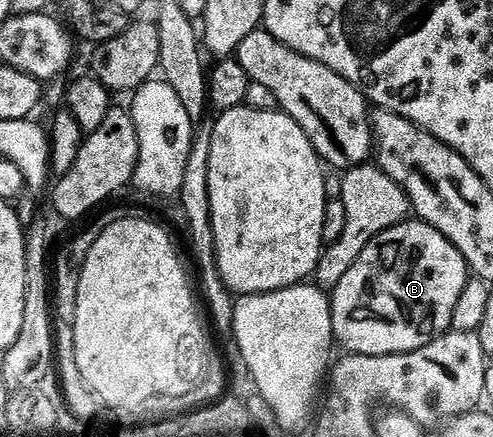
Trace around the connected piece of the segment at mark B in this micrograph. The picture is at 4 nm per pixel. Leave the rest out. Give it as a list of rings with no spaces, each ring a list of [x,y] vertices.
[[[409,218],[378,234],[330,292],[333,337],[357,356],[397,356],[399,352],[413,352],[452,328],[458,298],[462,298],[462,290],[469,283],[468,264],[457,248],[438,234],[434,226],[419,218]]]

